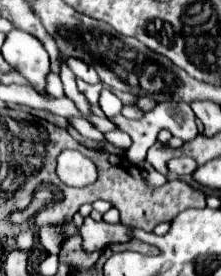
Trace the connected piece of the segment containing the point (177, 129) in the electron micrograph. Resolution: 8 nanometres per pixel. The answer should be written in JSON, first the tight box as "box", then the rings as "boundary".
{"box":[109,102,197,164],"boundary":[[[161,102],[138,120],[127,119],[122,114],[109,118],[109,120],[131,136],[132,145],[126,152],[126,156],[132,164],[139,164],[145,160],[148,149],[157,141],[158,133],[162,129],[169,130],[173,136],[177,136],[185,142],[193,140],[197,136],[197,122],[195,122],[197,118],[187,102]]]}

